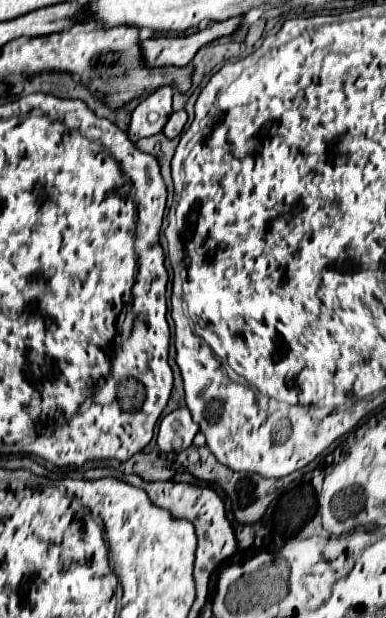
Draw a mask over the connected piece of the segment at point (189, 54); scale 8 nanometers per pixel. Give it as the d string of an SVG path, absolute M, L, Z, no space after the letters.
M232 17L228 21L214 21L206 29L184 37L152 37L142 41L142 53L148 67L176 65L184 67L192 61L196 51L220 37L232 35L242 23L242 17Z

